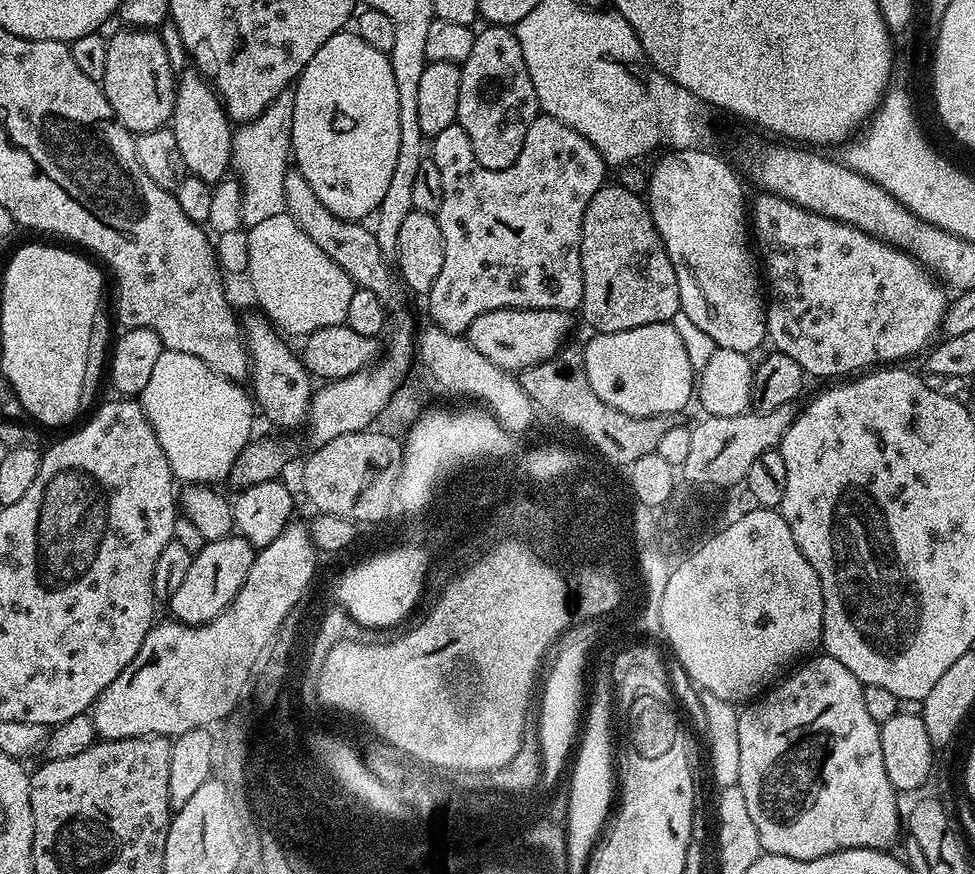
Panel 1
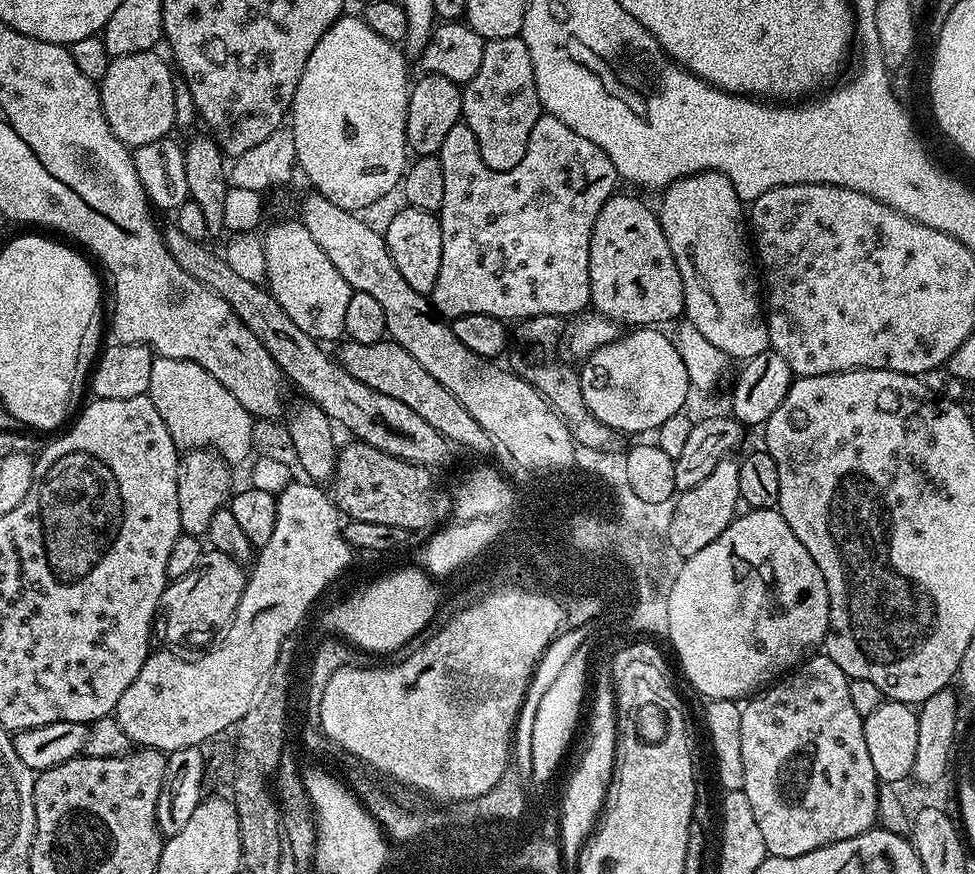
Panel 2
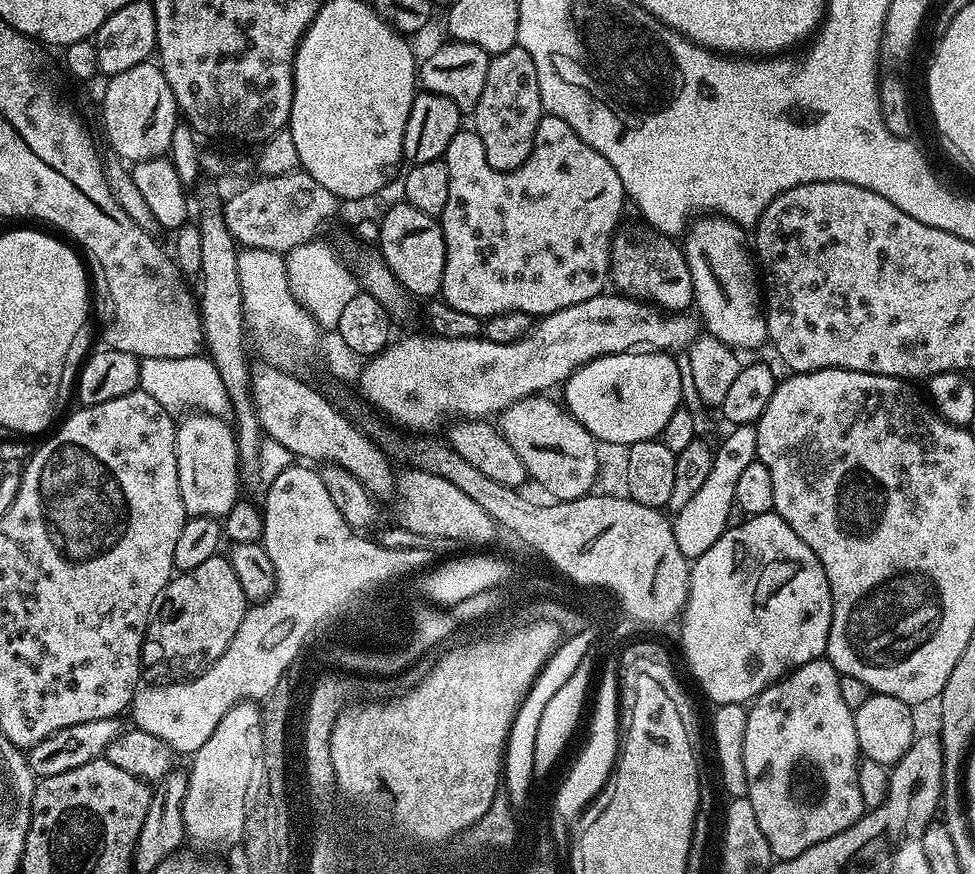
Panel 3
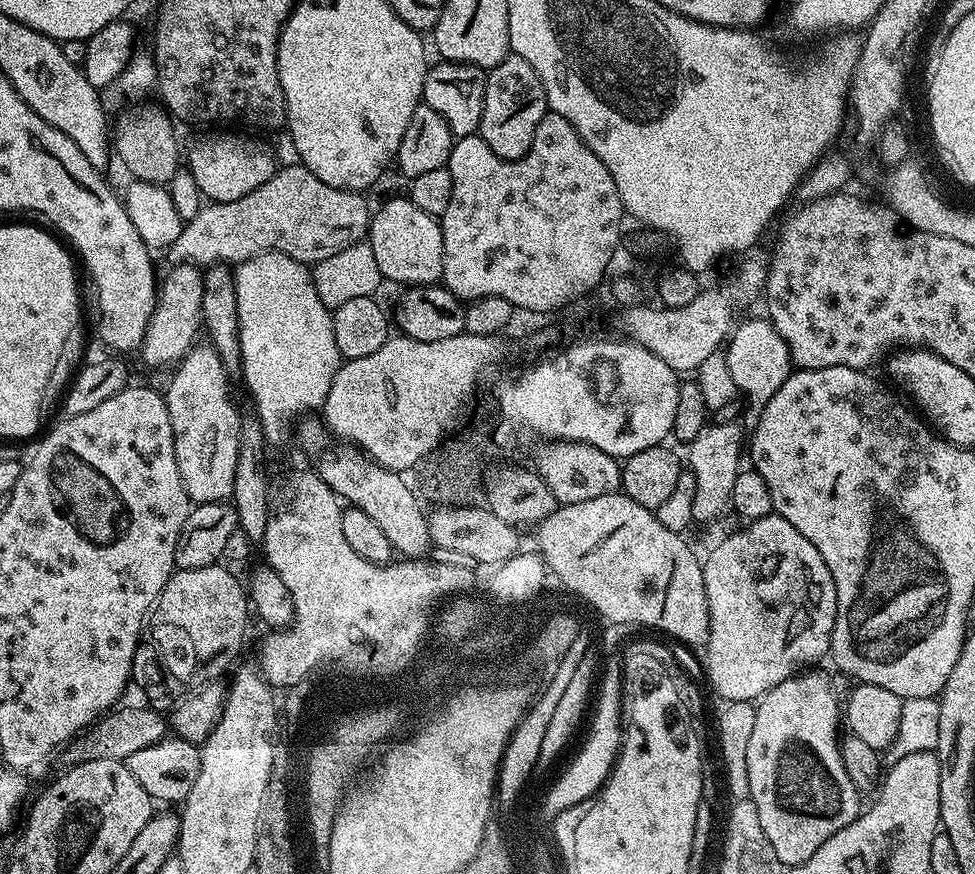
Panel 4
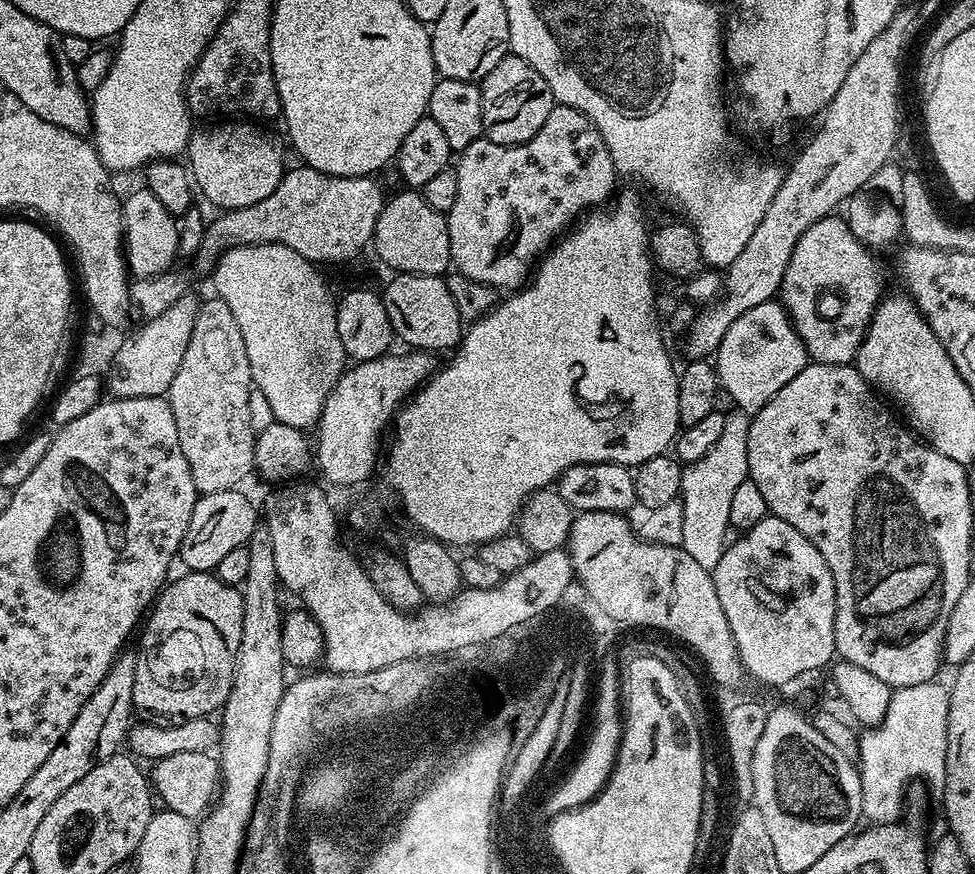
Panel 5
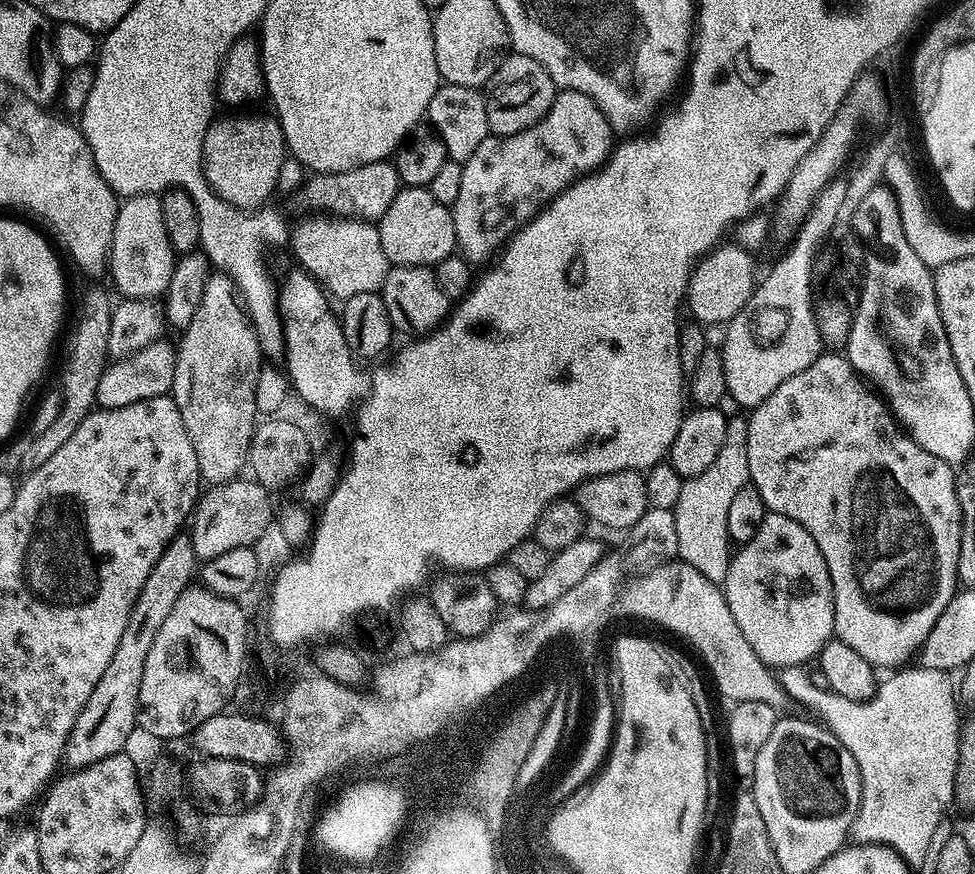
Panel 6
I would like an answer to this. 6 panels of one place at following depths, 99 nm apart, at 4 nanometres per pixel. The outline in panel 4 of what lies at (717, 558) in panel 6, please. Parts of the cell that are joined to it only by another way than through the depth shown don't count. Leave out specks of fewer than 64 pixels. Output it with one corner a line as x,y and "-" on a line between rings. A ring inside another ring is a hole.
722,420
705,424
698,438
687,441
687,471
694,474
694,498
692,499
692,518
698,525
708,524
723,514
729,507
730,490
734,490
734,478
742,471
740,455
746,452
746,432
739,423

